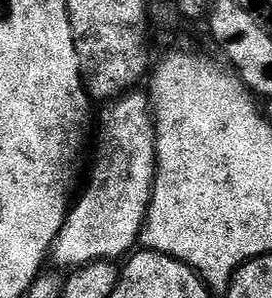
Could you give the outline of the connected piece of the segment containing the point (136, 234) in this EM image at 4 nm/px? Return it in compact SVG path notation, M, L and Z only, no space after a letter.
M133 90L119 100L111 101L105 108L108 109L100 116L100 145L96 148L96 165L92 168L88 189L77 204L75 201L69 207L60 237L50 253L51 263L65 270L75 270L96 261L116 262L119 256L127 257L137 247L152 201L152 187L156 181L156 126L149 97L143 91Z

